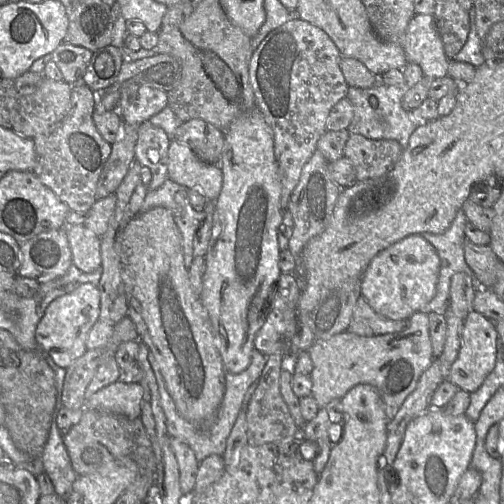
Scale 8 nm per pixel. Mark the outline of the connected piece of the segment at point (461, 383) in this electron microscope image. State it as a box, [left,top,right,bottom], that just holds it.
[447,309,501,393]

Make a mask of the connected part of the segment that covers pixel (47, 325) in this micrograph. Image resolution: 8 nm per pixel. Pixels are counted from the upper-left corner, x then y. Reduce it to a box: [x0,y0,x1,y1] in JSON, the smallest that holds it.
[35,284,100,368]

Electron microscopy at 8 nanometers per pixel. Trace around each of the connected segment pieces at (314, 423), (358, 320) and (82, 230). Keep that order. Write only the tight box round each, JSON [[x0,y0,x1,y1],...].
[[301,407,342,475],[347,295,407,336],[67,224,101,273]]

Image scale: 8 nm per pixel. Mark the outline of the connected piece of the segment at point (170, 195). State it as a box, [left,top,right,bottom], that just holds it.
[142,178,208,269]

